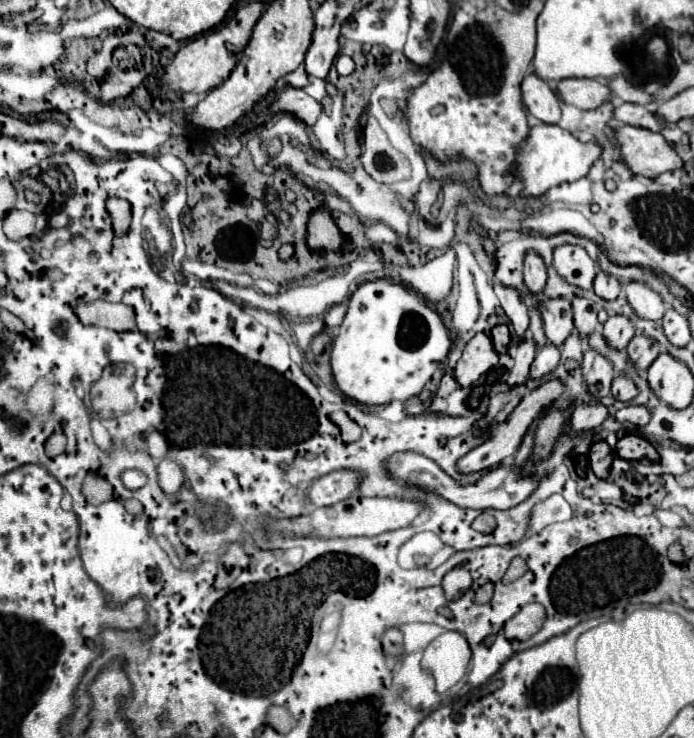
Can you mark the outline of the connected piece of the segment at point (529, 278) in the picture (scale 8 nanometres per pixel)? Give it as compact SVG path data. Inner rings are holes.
M534 251L526 253L526 259L524 259L524 283L532 293L542 291L544 285L546 285L544 261Z

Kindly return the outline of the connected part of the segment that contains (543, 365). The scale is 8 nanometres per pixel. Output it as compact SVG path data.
M546 343L536 351L536 359L530 367L530 377L544 377L558 365L558 361L560 361L560 349L552 347L552 343Z

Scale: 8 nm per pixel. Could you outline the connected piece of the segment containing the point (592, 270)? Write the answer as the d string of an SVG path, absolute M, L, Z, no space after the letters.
M560 245L554 251L554 269L568 283L590 289L596 277L596 263L578 245Z

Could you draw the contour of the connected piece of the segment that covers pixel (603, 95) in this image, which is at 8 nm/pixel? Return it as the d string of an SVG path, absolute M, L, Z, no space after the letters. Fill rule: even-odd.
M562 79L554 85L564 103L572 103L580 109L596 109L606 101L612 101L612 91L598 79Z

